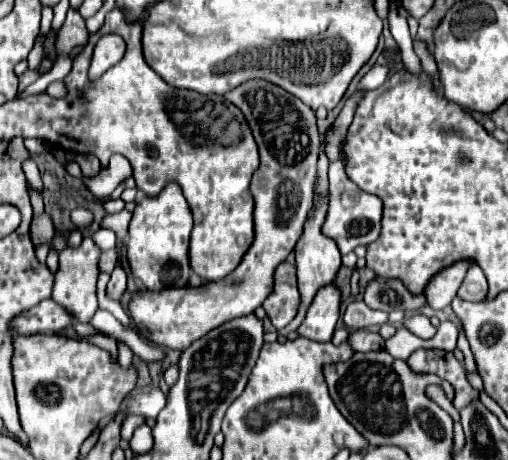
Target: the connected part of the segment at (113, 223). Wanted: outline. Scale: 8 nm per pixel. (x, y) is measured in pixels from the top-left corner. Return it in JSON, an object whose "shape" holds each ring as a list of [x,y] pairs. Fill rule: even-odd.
{"shape":[[[122,210],[122,212],[118,212],[118,214],[106,216],[106,218],[100,222],[102,228],[112,228],[112,230],[116,232],[116,236],[118,236],[118,244],[116,244],[118,250],[122,248],[122,240],[124,240],[124,236],[126,236],[126,232],[128,232],[130,218],[132,218],[132,214],[130,214],[128,210]]]}

